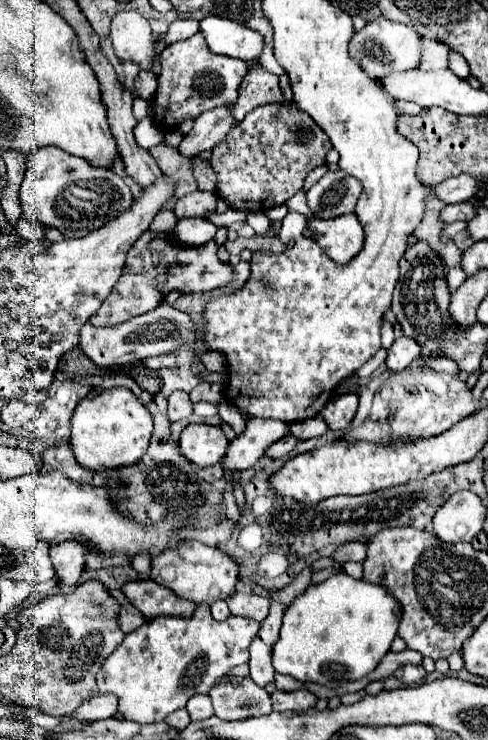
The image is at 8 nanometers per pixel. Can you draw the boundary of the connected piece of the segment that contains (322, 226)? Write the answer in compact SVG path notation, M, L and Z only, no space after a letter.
M356 213L334 217L330 221L310 219L308 229L314 233L314 241L336 263L348 263L364 245L364 231Z

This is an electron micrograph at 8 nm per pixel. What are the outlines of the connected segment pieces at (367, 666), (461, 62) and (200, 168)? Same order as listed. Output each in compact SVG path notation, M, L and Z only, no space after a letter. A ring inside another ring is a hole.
M340 571L322 583L310 585L286 609L280 639L274 645L274 669L296 681L328 687L362 679L390 651L398 623L400 605L384 587L352 579Z
M450 51L450 69L452 69L458 77L462 77L462 79L468 79L468 77L470 77L470 67L468 67L466 59L464 59L462 55L454 53L454 51Z
M200 157L194 159L194 177L196 177L200 191L214 191L216 189L216 175L214 175L212 165Z

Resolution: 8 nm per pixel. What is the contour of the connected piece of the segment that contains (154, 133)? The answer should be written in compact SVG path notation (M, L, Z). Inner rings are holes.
M144 117L134 127L134 139L140 147L152 147L164 139L164 133L158 129L158 125L154 125L152 117Z

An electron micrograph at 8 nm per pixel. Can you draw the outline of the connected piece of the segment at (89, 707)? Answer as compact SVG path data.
M94 695L86 697L82 705L72 713L76 721L94 721L94 719L108 719L116 715L116 697L114 695Z

